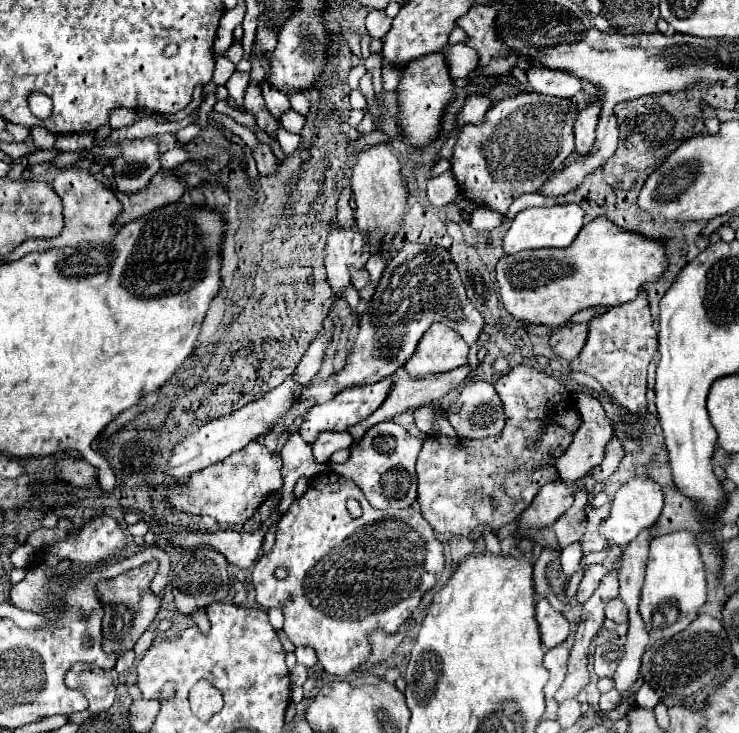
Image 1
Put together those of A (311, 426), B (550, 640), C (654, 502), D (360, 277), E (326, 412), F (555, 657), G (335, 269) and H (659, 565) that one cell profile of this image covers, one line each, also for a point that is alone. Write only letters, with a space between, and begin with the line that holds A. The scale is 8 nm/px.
A E
B
C
D
F
G
H

